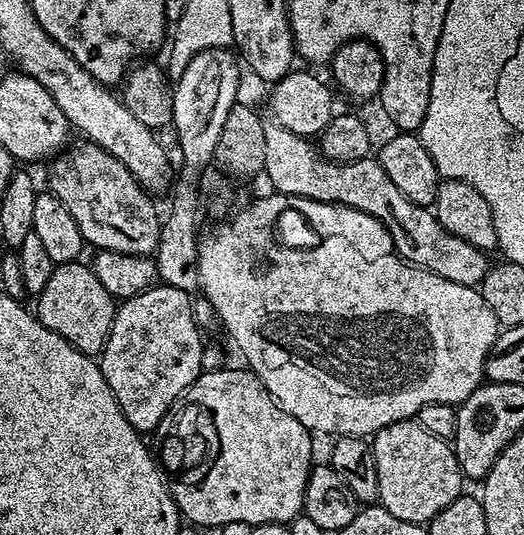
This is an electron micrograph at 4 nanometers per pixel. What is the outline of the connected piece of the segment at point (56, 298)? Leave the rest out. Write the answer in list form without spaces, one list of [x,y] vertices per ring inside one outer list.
[[[76,260],[54,267],[44,290],[37,295],[37,317],[41,325],[57,332],[57,336],[73,344],[73,348],[77,348],[82,354],[99,356],[103,353],[103,345],[107,342],[115,319],[117,302],[109,292],[105,292],[94,269],[90,265],[82,266],[81,263],[82,261]]]

